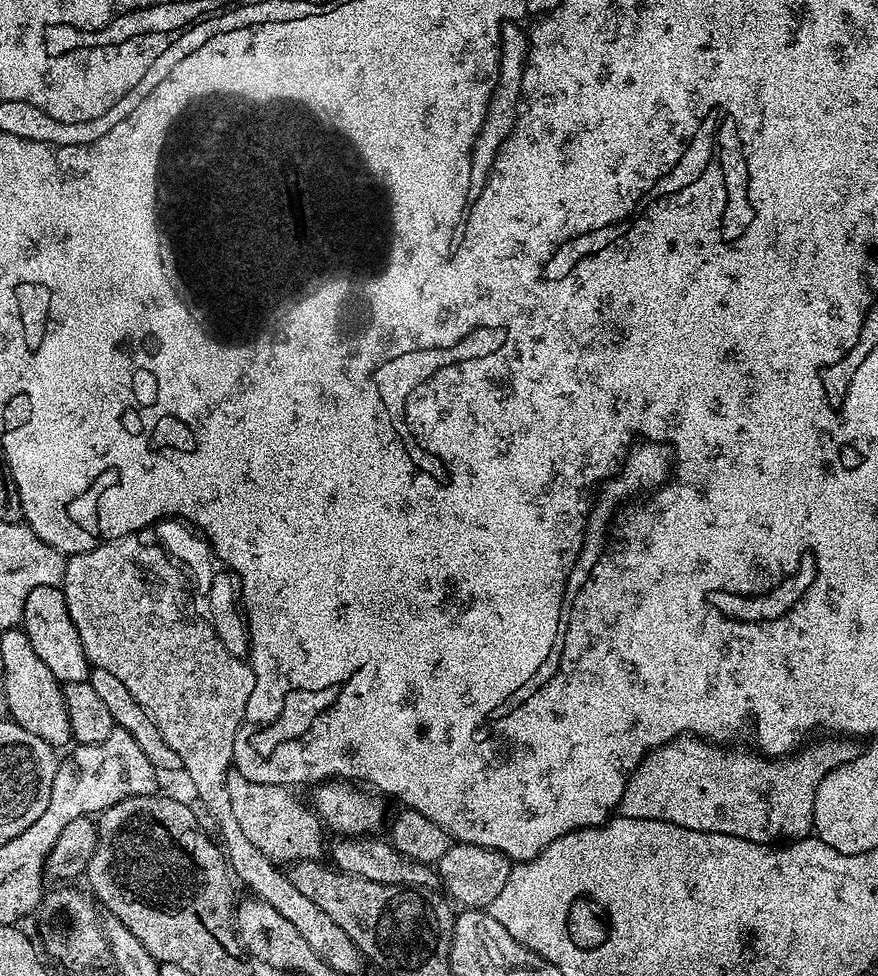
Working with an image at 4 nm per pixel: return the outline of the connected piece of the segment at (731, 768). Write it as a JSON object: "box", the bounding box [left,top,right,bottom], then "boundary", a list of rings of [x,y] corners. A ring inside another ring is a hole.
{"box":[619,734,862,845],"boundary":[[[691,734],[677,736],[669,744],[649,752],[633,770],[620,799],[619,815],[661,820],[674,826],[682,826],[686,830],[726,834],[755,844],[775,845],[777,842],[803,840],[813,831],[812,811],[818,782],[822,782],[822,778],[831,768],[853,760],[862,751],[861,745],[856,745],[859,743],[848,738],[821,740],[824,740],[821,744],[809,743],[783,758],[769,758],[755,751],[727,752],[724,749],[727,747]]]}

